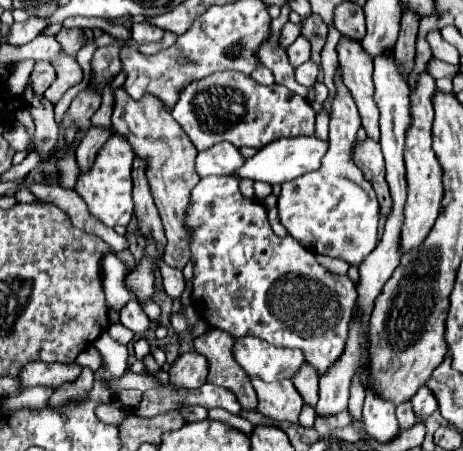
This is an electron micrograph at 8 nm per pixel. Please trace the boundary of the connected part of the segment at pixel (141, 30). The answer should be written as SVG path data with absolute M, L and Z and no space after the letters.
M149 22L133 24L131 34L133 34L133 40L137 40L137 44L149 44L149 42L157 42L163 38L163 30Z

